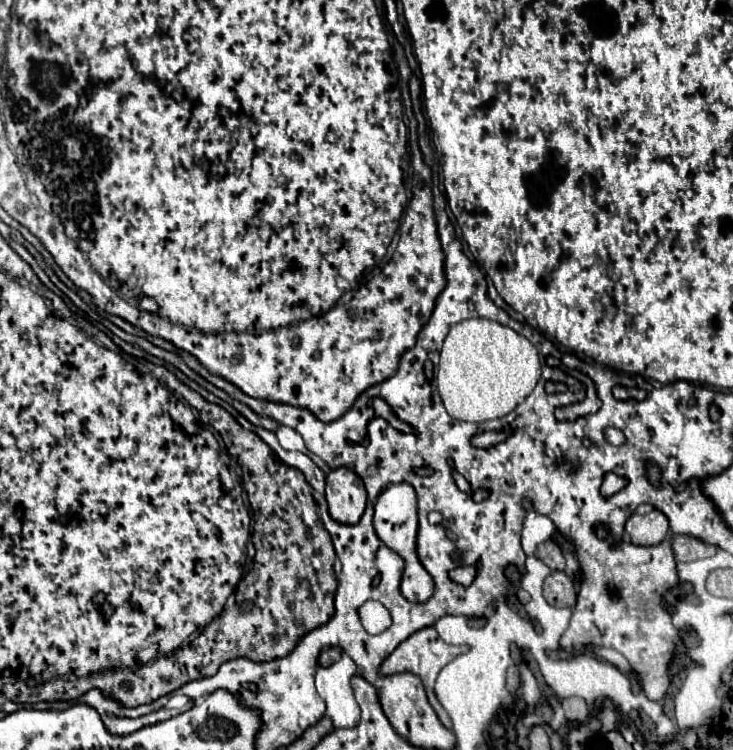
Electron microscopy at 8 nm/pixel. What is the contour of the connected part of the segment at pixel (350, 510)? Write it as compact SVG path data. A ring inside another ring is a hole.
M349 467L329 471L325 497L329 503L331 517L339 523L357 523L367 505L367 493L363 481Z

